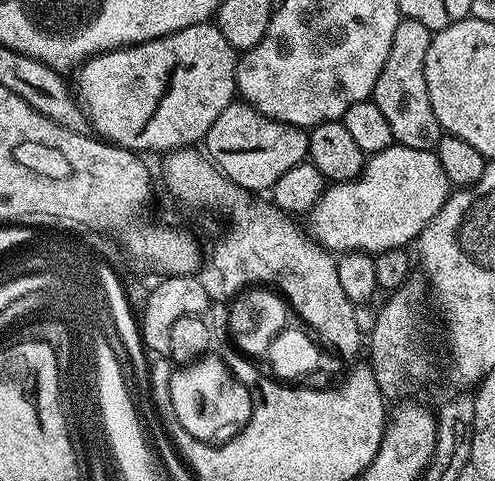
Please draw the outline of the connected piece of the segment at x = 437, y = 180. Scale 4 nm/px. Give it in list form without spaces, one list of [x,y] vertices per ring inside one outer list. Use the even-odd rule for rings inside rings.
[[[394,145],[368,156],[365,160],[365,167],[357,178],[348,179],[342,183],[329,183],[319,197],[319,201],[307,212],[307,218],[309,218],[307,231],[313,242],[320,244],[330,253],[351,251],[376,253],[390,251],[396,247],[405,249],[433,220],[435,213],[439,213],[439,209],[450,194],[449,178],[447,173],[443,173],[443,165],[439,165],[433,151]]]

